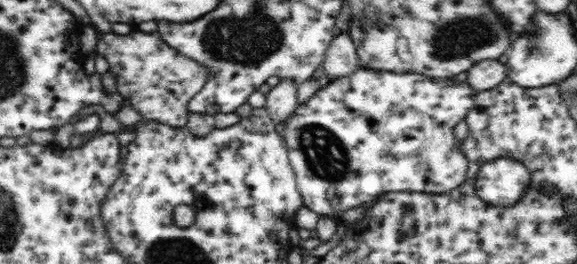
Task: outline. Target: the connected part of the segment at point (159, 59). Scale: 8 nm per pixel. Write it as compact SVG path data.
M136 28L124 36L98 32L96 52L106 58L110 70L114 72L118 93L123 99L130 99L144 120L167 124L171 128L187 126L190 114L188 102L207 83L211 73L207 66L180 54L156 32L148 34L138 32Z

